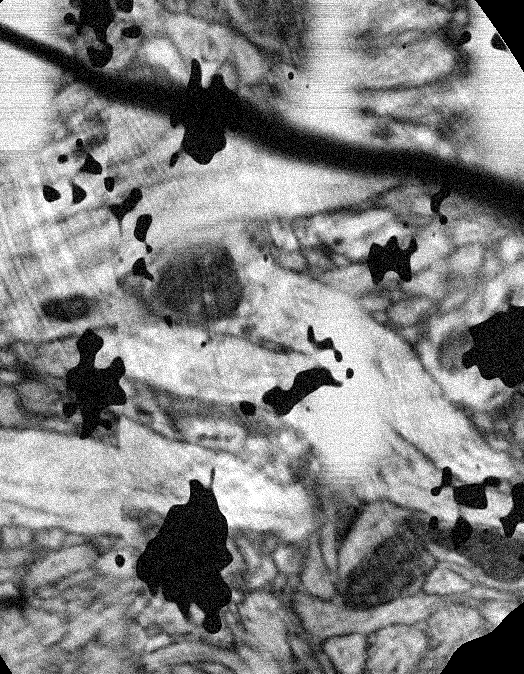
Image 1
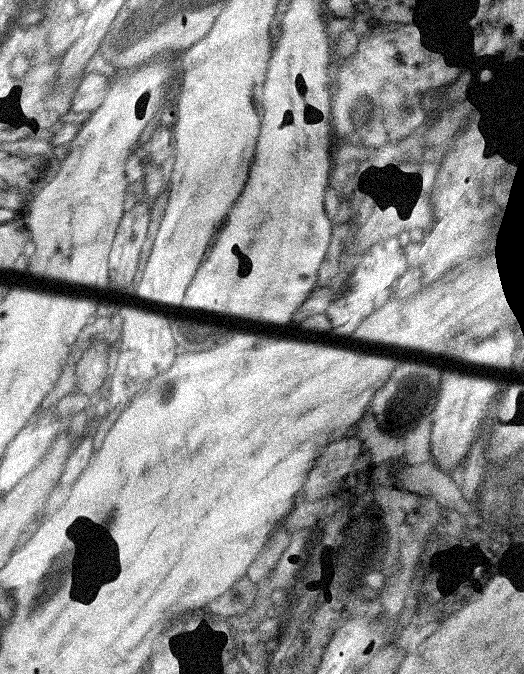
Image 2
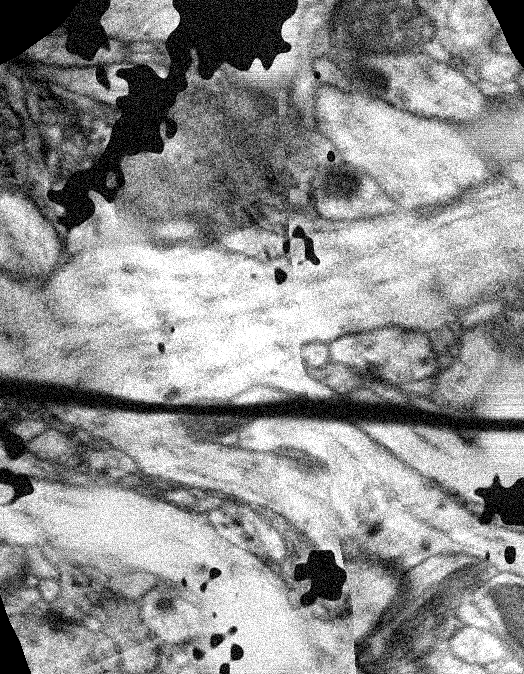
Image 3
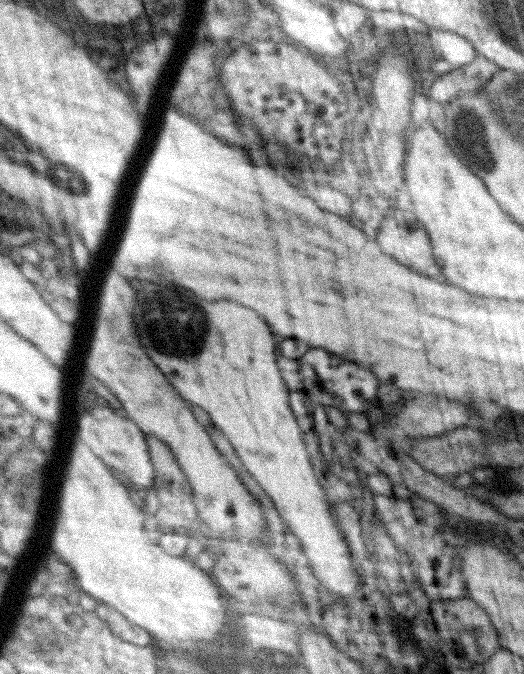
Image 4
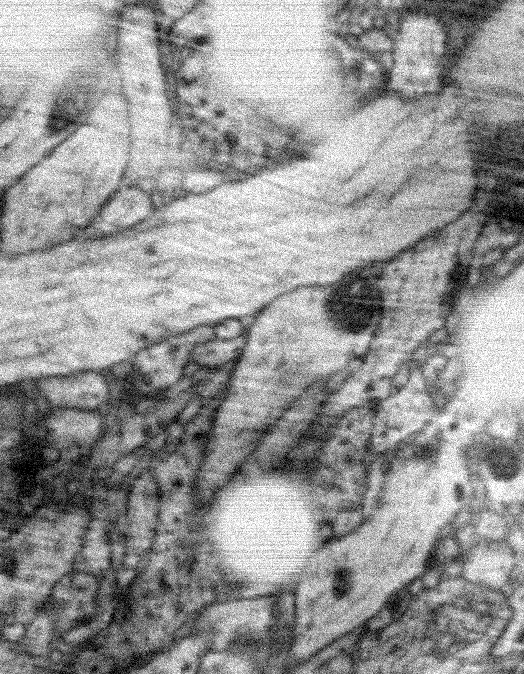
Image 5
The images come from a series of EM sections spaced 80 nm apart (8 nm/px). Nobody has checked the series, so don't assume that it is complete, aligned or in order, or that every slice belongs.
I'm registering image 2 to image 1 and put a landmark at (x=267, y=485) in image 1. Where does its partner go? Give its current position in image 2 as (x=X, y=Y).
(x=110, y=165)

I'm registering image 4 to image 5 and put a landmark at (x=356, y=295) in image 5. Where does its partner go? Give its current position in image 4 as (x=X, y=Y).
(x=166, y=303)

